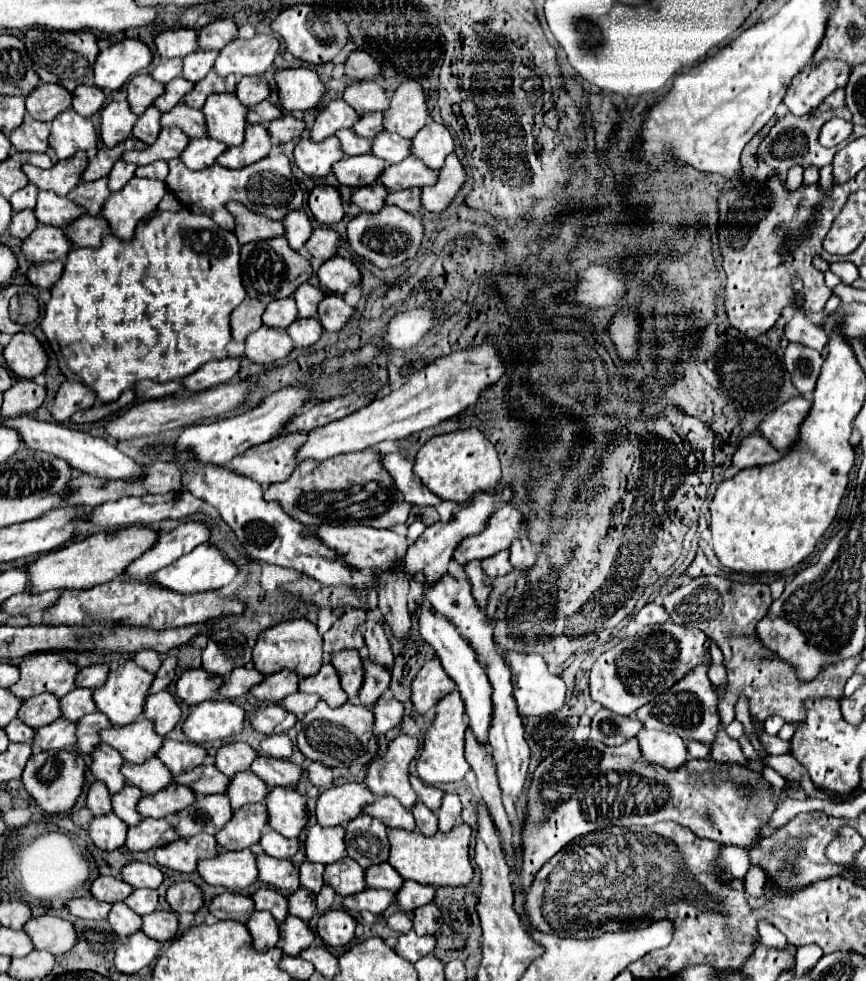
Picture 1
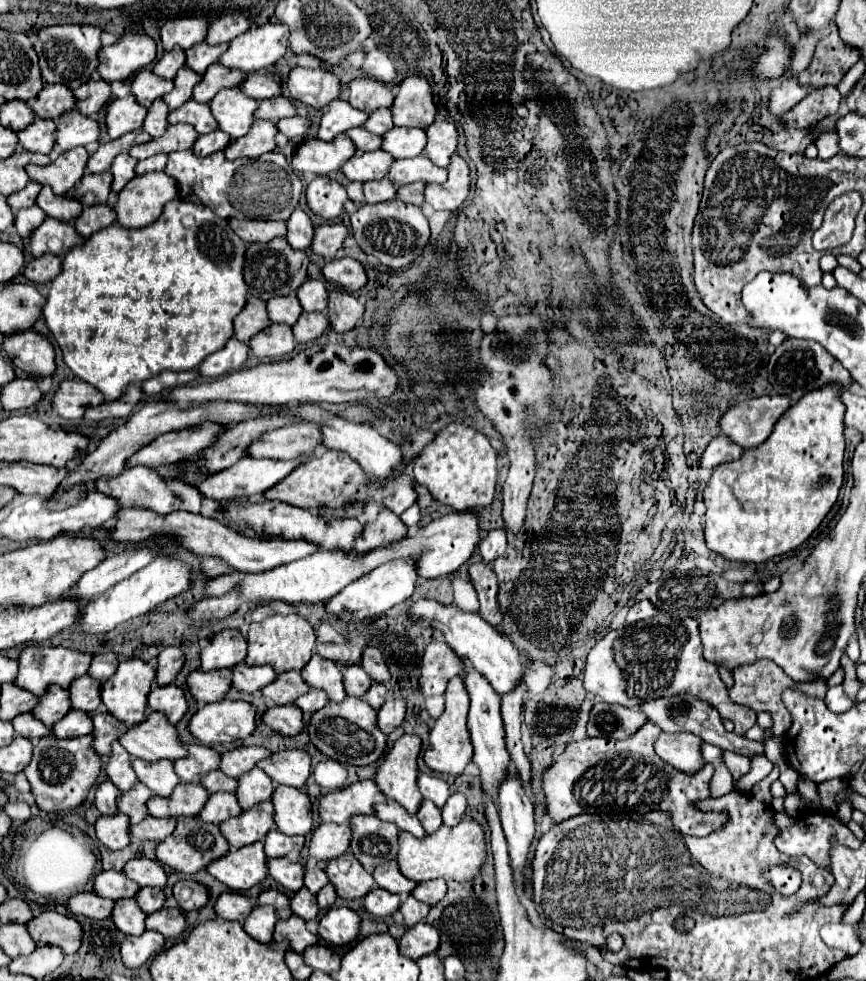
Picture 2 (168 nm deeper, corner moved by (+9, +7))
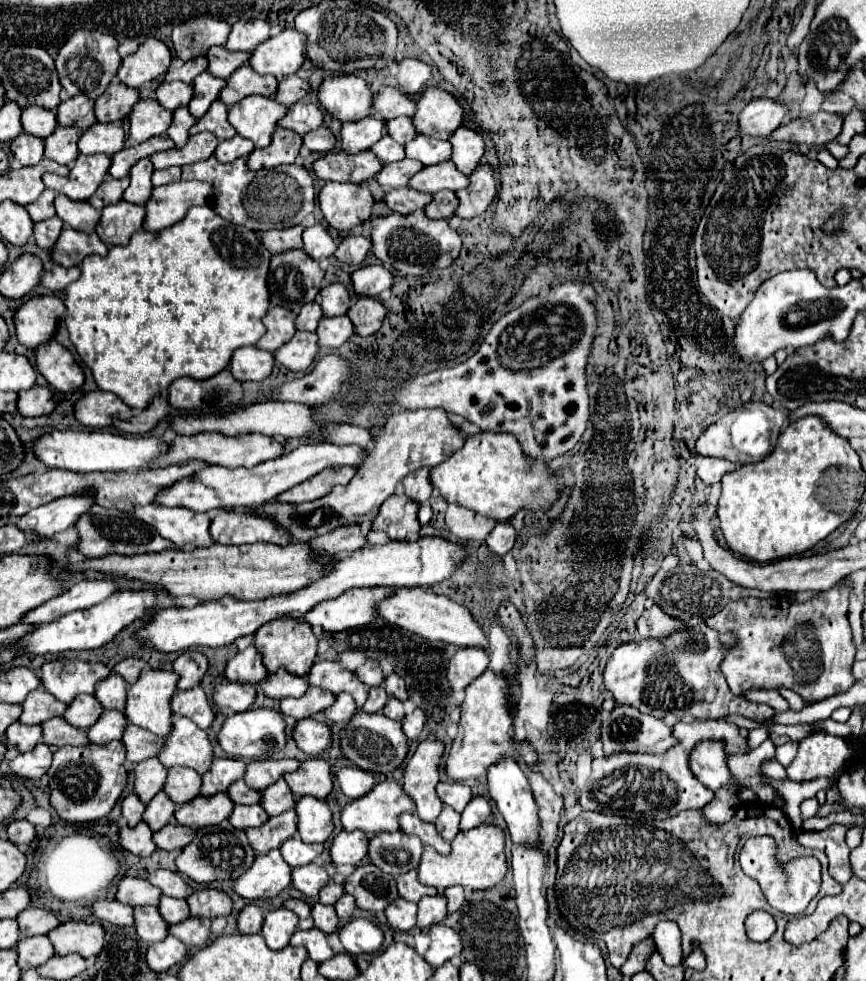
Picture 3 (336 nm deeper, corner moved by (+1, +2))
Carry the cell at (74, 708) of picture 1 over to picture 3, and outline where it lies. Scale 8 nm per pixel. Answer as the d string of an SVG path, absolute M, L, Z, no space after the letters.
M110 673L108 679L104 679L96 685L94 695L106 709L122 711L124 703L126 703L126 691L128 691L128 683L118 673Z

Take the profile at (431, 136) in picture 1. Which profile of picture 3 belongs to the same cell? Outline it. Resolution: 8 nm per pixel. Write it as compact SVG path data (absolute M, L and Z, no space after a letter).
M460 127L450 143L454 145L454 153L452 153L452 161L456 163L456 167L464 173L464 175L472 175L472 171L476 171L476 167L480 165L484 151L486 151L486 143L484 137L468 127Z

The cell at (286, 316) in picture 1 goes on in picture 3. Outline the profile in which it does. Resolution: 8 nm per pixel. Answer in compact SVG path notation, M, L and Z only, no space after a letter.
M312 301L302 307L302 311L296 319L296 329L298 331L316 331L320 319L322 319L322 307L320 307L320 303Z

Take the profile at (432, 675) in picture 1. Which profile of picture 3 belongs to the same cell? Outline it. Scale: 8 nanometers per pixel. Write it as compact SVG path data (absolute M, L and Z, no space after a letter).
M466 647L460 649L448 667L448 681L452 685L453 697L462 701L465 697L465 689L468 683L472 683L478 675L482 675L490 665L490 657L484 649Z

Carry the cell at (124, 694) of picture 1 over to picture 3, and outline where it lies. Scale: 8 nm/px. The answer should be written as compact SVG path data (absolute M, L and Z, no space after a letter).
M142 671L140 679L128 689L126 717L130 723L166 737L172 731L170 701L178 691L178 675L170 671Z

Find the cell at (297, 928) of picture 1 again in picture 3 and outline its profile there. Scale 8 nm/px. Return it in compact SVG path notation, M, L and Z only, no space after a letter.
M318 929L296 931L294 937L290 939L290 945L304 945L308 949L308 953L310 953L310 959L314 959L316 963L322 963L322 961L334 957L334 951L328 945L326 933L322 933Z

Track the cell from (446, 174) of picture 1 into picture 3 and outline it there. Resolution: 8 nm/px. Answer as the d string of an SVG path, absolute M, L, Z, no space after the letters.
M482 163L474 175L470 175L470 185L462 191L458 191L458 209L456 215L462 219L472 219L476 215L482 215L488 205L496 199L498 181L494 177L494 167L488 163Z

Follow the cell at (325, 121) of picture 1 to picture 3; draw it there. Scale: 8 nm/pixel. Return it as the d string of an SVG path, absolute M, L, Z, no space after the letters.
M366 117L358 123L342 125L342 149L346 153L360 153L370 149L384 135L384 121L376 117Z

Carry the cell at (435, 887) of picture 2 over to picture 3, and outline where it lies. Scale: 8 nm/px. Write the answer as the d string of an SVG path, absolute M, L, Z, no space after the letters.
M460 885L448 887L448 889L444 891L444 895L446 895L446 899L448 899L448 913L454 913L454 911L458 911L458 909L464 905L464 901L466 901L464 887L460 887Z

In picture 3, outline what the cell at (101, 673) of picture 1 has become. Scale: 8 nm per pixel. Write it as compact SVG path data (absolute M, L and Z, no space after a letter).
M124 659L114 667L114 671L118 675L124 675L124 679L132 685L140 677L140 671L144 667L146 667L146 661L142 661L142 659Z

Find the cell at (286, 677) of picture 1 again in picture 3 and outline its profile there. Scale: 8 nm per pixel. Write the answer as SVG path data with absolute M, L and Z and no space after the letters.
M310 687L308 695L302 695L298 699L296 697L282 699L280 709L282 709L284 715L290 715L294 719L306 719L306 717L316 717L324 709L332 707L334 701L336 701L336 695L332 695L330 691Z

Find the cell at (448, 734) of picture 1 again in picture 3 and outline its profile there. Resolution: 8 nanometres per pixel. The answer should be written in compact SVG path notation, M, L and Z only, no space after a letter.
M486 671L476 681L472 681L466 689L466 699L462 703L462 719L460 719L460 731L458 737L452 743L448 761L446 761L446 773L454 781L466 781L486 775L486 771L500 763L506 757L512 757L520 765L534 767L540 763L536 749L530 745L530 741L518 741L514 739L512 731L512 687L514 681L508 679L502 673Z

